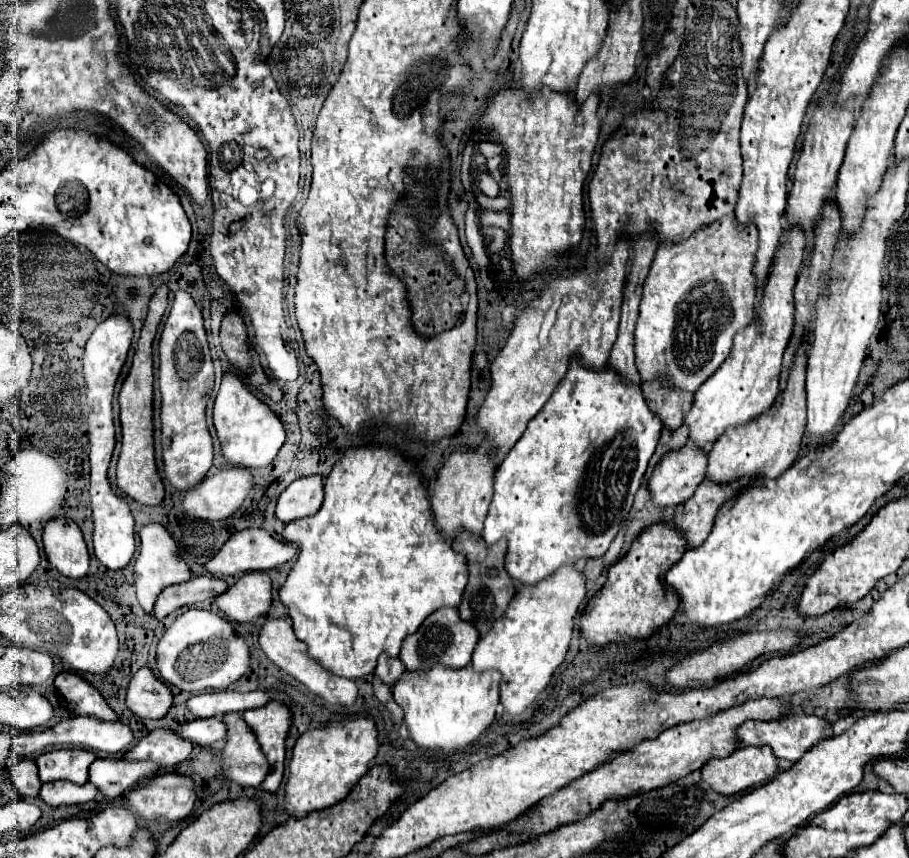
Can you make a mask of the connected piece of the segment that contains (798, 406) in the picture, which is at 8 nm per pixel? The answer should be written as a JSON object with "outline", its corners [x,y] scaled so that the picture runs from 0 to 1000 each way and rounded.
{"outline":[[[889,399],[882,401],[882,406],[876,413],[873,427],[869,431],[867,450],[862,455],[862,464],[856,478],[845,478],[843,483],[838,483],[829,492],[823,492],[821,497],[803,497],[799,506],[794,506],[794,510],[790,510],[790,515],[779,527],[777,559],[801,564],[818,555],[829,555],[832,559],[856,557],[873,541],[873,536],[878,534],[882,506],[887,499],[887,457],[884,457],[887,403]]]}

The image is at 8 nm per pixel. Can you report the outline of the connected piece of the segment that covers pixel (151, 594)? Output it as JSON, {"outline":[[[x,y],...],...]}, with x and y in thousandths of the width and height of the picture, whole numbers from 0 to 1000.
{"outline":[[[161,611],[154,620],[154,648],[147,657],[147,683],[150,683],[150,695],[154,706],[158,709],[158,713],[167,713],[167,706],[174,697],[174,692],[189,681],[198,681],[209,676],[211,667],[205,660],[205,655],[200,650],[196,650],[196,641],[194,641],[194,632],[189,629],[189,625],[183,620],[183,615],[178,611]]]}

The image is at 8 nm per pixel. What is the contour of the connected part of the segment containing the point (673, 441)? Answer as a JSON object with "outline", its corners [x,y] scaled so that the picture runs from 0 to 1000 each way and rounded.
{"outline":[[[748,497],[746,501],[728,501],[726,513],[724,513],[724,522],[722,522],[722,527],[715,534],[713,545],[708,554],[710,561],[713,561],[722,541],[728,536],[730,529],[741,527],[741,524],[748,524],[750,520],[755,520],[755,515],[757,515],[757,499],[755,497]]]}

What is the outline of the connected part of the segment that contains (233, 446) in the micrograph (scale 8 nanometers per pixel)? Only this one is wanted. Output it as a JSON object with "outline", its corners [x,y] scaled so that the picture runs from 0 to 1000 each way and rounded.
{"outline":[[[246,436],[244,441],[242,457],[235,466],[235,499],[244,520],[244,531],[255,543],[295,543],[312,517],[312,499],[306,485],[290,469],[277,462],[257,436]]]}

